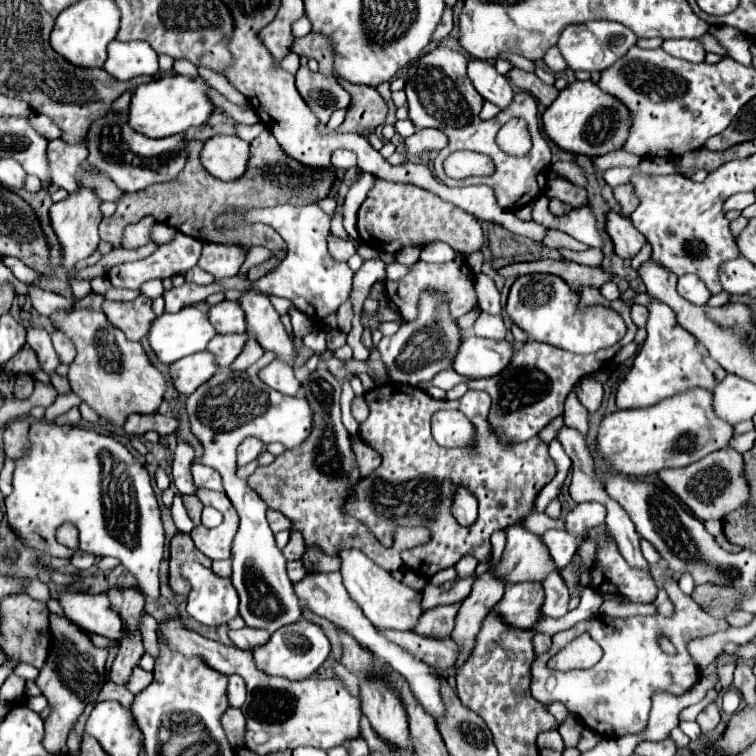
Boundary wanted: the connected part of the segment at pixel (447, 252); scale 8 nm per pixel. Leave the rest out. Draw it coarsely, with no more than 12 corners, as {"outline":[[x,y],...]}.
{"outline":[[426,245],[420,259],[426,263],[448,263],[456,257],[446,245]]}

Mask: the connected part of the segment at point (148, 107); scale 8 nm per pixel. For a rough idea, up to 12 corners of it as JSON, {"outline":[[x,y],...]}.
{"outline":[[202,77],[138,85],[130,125],[146,137],[200,127],[216,109]]}

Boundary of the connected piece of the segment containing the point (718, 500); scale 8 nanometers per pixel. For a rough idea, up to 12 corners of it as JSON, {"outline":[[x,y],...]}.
{"outline":[[732,447],[658,477],[700,521],[748,507]]}

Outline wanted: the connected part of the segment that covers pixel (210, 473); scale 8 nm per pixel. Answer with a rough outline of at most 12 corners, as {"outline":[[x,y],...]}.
{"outline":[[192,465],[196,487],[222,491],[222,477]]}

